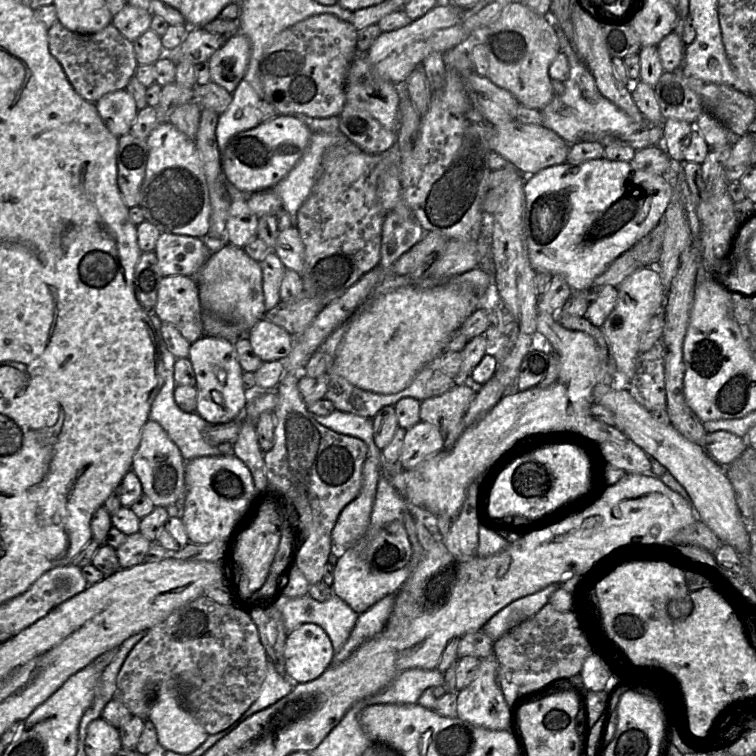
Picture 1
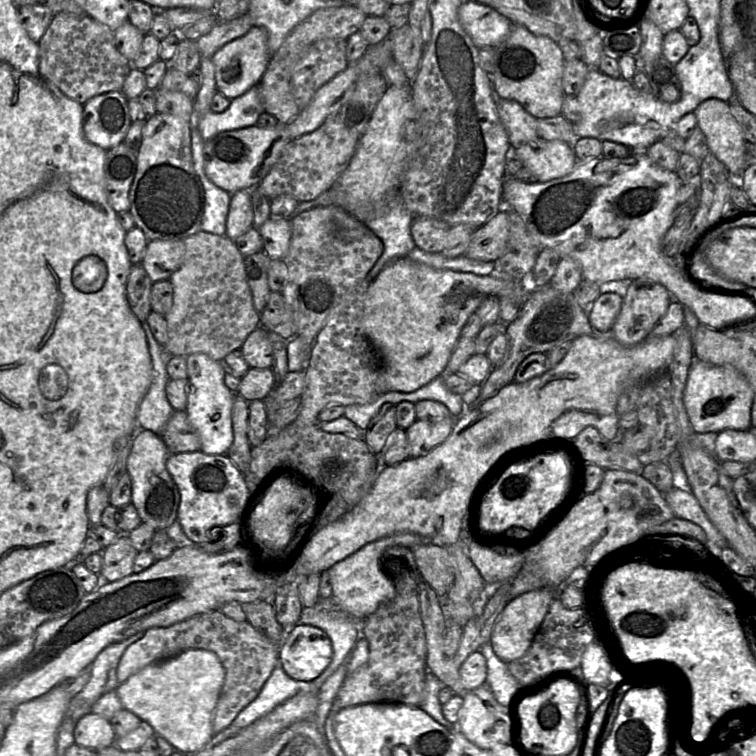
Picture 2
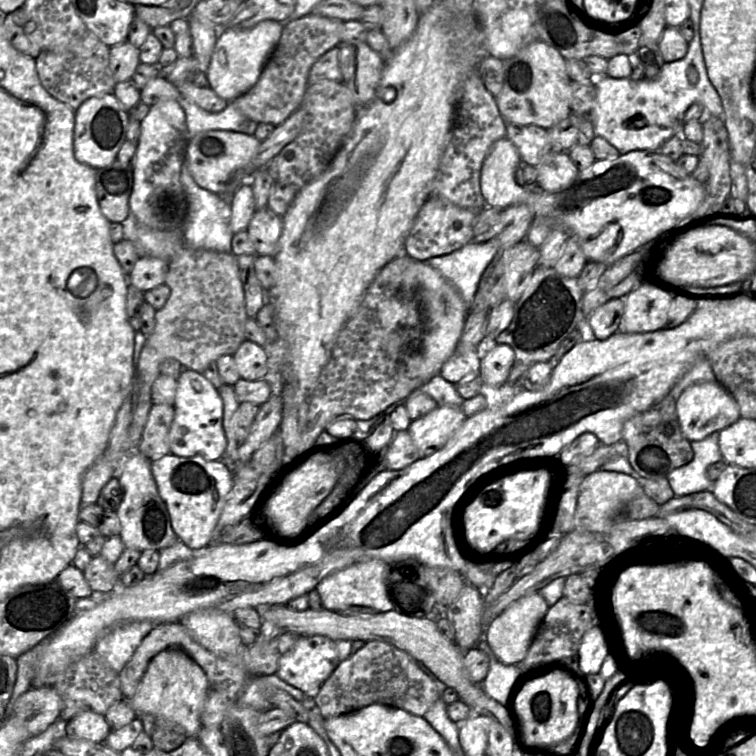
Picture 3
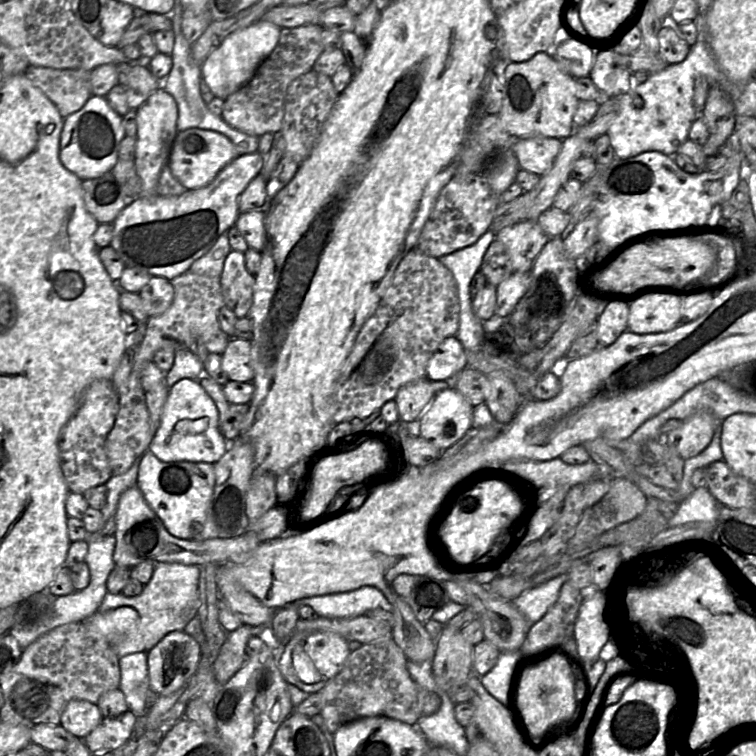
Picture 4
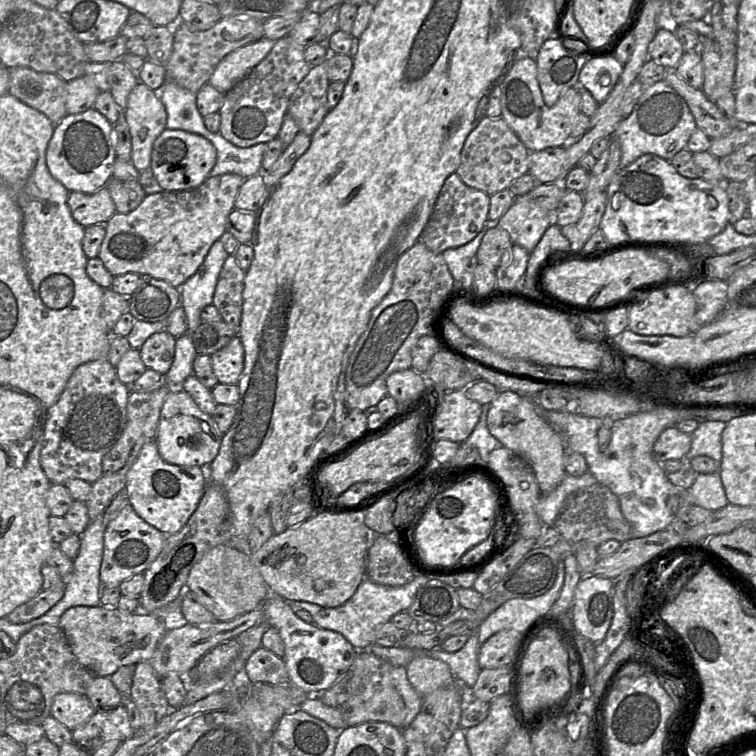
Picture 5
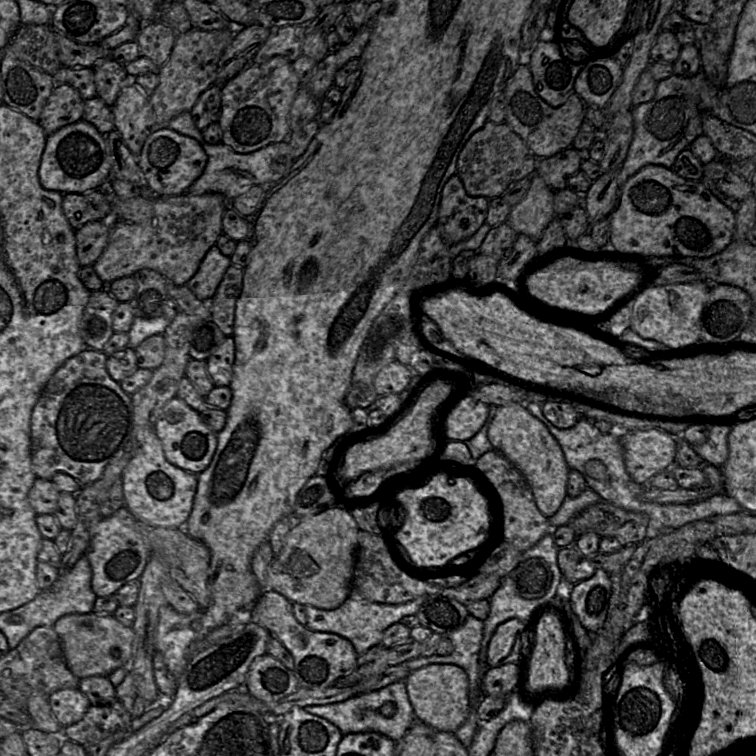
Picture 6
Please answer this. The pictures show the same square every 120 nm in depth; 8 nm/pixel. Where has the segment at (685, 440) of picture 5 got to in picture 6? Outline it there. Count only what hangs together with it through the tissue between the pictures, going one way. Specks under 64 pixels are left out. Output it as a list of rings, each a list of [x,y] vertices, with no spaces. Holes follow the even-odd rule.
[[[662,429],[625,431],[622,434],[625,468],[633,481],[648,484],[657,473],[670,469],[675,462],[676,439]]]

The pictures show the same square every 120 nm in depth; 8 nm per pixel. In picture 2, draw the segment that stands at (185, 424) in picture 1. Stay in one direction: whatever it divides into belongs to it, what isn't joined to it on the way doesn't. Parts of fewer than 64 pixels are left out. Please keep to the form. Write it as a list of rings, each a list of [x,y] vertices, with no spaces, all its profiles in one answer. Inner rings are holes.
[[[142,323],[152,362],[151,384],[137,411],[138,430],[145,429],[161,437],[163,429],[175,411],[166,396],[169,377],[166,370],[167,356],[163,347],[155,340],[148,324]]]

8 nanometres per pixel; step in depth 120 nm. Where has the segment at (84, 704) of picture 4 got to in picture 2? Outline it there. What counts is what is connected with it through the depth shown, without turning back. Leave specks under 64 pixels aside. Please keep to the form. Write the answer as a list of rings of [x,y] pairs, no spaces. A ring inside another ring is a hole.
[[[95,713],[84,715],[74,728],[74,741],[83,748],[96,751],[115,744],[116,739],[110,720]]]

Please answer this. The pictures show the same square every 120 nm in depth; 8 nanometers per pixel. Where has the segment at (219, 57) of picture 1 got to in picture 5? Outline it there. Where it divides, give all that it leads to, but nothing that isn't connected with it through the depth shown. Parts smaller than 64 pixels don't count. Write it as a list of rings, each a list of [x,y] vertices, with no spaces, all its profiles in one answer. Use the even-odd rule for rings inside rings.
[[[261,38],[231,52],[218,64],[209,84],[226,94],[268,55],[275,42]]]

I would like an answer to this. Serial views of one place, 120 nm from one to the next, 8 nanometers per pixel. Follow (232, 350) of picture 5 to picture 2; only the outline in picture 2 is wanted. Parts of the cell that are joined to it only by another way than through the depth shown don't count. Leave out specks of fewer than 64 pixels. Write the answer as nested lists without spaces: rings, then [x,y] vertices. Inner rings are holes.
[[[258,326],[240,348],[250,368],[272,368],[274,354],[268,330]]]

